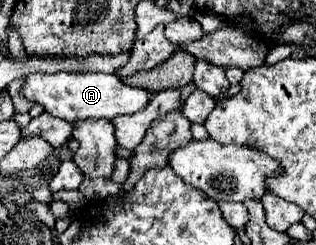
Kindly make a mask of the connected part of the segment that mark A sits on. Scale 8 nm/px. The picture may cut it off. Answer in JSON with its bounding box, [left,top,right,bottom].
[20,72,152,122]

